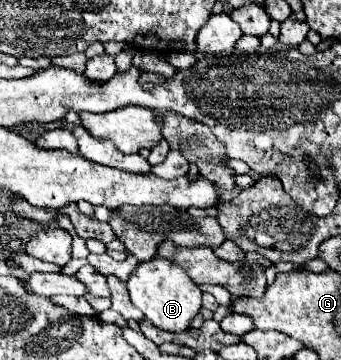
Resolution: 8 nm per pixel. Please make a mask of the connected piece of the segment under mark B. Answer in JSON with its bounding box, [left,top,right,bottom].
[127,257,201,335]

